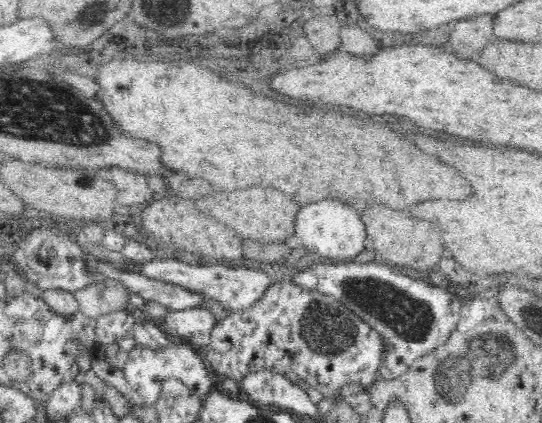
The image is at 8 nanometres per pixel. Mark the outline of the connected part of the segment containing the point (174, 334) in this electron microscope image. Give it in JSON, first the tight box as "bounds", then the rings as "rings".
{"bounds":[154,308,218,349],"rings":[[[192,308],[192,310],[171,311],[160,322],[154,322],[171,338],[186,341],[203,349],[211,339],[212,330],[218,324],[210,308]]]}

